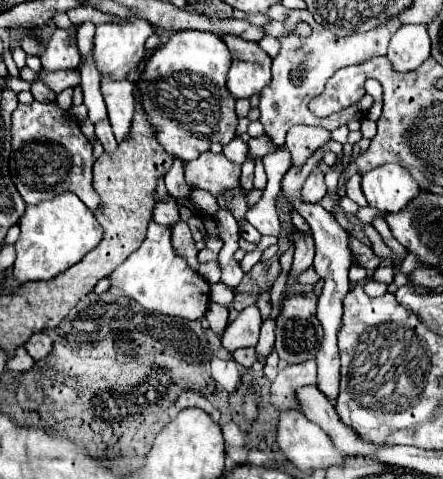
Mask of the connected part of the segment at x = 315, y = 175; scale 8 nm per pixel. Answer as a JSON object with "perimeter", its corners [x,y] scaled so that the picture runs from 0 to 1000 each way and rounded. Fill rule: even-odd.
{"perimeter":[[[709,353],[700,361],[700,370],[691,374],[686,390],[682,390],[682,403],[677,403],[677,415],[686,424],[722,424],[727,411],[736,407],[736,386],[731,386],[731,361],[722,353]]]}

